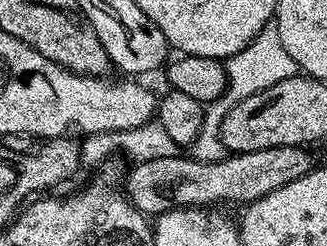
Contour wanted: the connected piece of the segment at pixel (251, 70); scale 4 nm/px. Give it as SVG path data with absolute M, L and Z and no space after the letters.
M276 19L269 20L267 26L238 54L231 55L224 63L225 73L228 74L229 86L227 92L220 99L212 102L205 108L205 120L202 122L202 129L199 130L197 140L191 145L191 152L196 159L220 160L223 156L221 147L221 123L223 118L236 107L237 98L244 98L252 93L259 93L260 90L269 89L276 82L285 81L298 73L297 63L291 54L283 47L280 41L278 24Z

